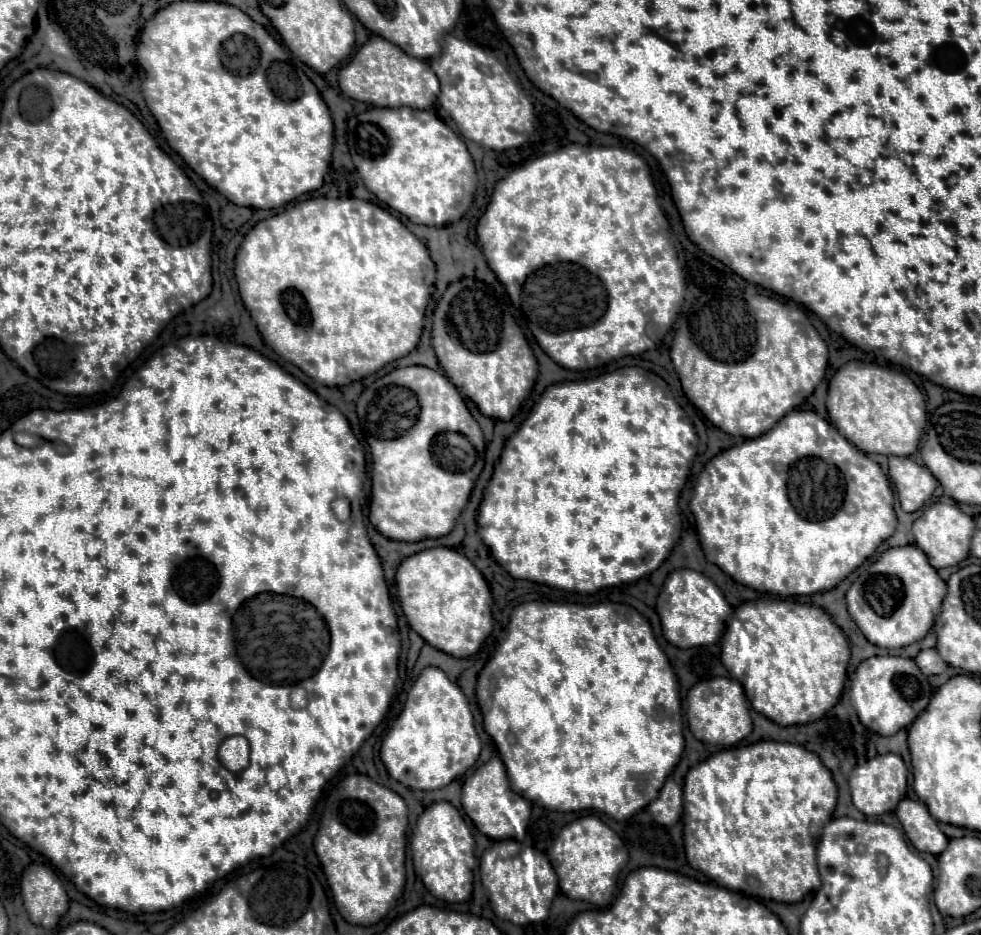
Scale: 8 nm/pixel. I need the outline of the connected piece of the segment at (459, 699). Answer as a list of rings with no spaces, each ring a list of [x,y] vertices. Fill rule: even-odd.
[[[425,667],[421,671],[419,679],[415,681],[415,685],[409,689],[405,707],[403,707],[401,715],[397,717],[397,721],[393,723],[387,737],[383,739],[379,755],[381,755],[383,765],[387,767],[387,773],[395,781],[399,781],[411,789],[429,791],[429,789],[441,789],[441,787],[449,785],[453,779],[461,777],[467,769],[471,769],[475,765],[475,761],[479,759],[479,751],[481,751],[481,739],[475,731],[473,713],[469,709],[469,703],[467,703],[463,691],[459,689],[457,683],[449,681],[449,677],[441,669]]]

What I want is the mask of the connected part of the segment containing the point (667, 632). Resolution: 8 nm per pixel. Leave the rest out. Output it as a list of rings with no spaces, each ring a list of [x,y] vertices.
[[[691,569],[673,571],[657,597],[657,613],[661,617],[663,635],[671,645],[681,649],[717,643],[731,611],[733,609],[721,595],[719,587],[709,577]]]

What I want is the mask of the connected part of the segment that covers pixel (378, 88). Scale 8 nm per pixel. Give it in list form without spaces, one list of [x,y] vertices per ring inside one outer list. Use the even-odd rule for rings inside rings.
[[[373,35],[339,71],[339,87],[347,97],[375,107],[429,109],[439,95],[439,79],[433,75],[431,67],[379,35]]]

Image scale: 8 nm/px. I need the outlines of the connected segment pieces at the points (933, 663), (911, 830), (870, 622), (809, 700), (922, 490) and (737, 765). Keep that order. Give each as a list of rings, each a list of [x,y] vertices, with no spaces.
[[[925,649],[915,657],[915,663],[925,675],[941,675],[947,669],[947,663],[937,655],[935,649]]]
[[[901,799],[895,815],[901,821],[907,839],[913,843],[917,851],[933,853],[933,855],[939,855],[941,851],[945,851],[949,839],[941,833],[937,821],[931,817],[923,801]]]
[[[893,547],[851,585],[847,591],[847,611],[869,643],[885,649],[899,649],[921,641],[931,631],[945,591],[947,583],[929,565],[919,547]]]
[[[757,599],[745,605],[753,605],[753,615],[741,611],[727,625],[727,631],[721,640],[721,663],[731,673],[731,677],[743,685],[751,707],[777,725],[787,727],[819,721],[841,697],[847,677],[847,661],[851,655],[847,637],[819,607],[817,615],[809,615],[809,611],[801,611],[801,603],[791,601]]]
[[[889,457],[889,475],[895,483],[903,511],[913,513],[933,495],[937,479],[927,467],[919,467],[909,457]]]
[[[761,741],[761,743],[755,743],[755,745],[723,749],[715,755],[711,755],[707,761],[691,767],[687,777],[685,777],[685,785],[683,785],[683,805],[685,805],[683,837],[685,837],[687,861],[693,869],[699,869],[703,875],[713,879],[719,887],[741,891],[741,893],[757,897],[757,899],[773,899],[773,901],[779,901],[779,903],[799,903],[807,893],[817,891],[821,887],[821,877],[819,877],[819,871],[817,871],[815,851],[817,851],[817,841],[821,837],[821,829],[831,819],[835,803],[837,803],[837,787],[833,783],[833,777],[831,777],[829,769],[821,763],[821,759],[815,753],[807,751],[801,745]]]

